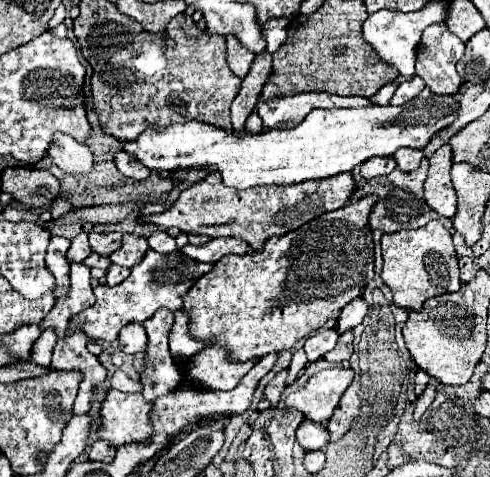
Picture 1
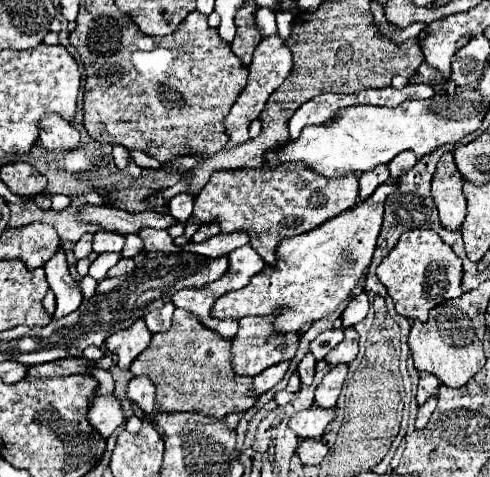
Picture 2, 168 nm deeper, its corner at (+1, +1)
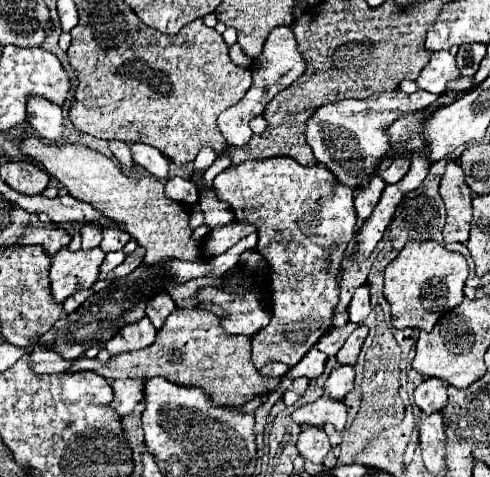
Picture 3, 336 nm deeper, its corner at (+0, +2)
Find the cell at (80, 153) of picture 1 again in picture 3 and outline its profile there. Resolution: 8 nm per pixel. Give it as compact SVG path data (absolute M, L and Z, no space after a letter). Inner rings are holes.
M28 98L28 122L42 140L58 142L64 136L62 108L44 98Z

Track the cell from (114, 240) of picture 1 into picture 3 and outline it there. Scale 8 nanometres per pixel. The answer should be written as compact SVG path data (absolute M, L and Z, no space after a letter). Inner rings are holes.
M104 228L102 230L102 244L100 244L100 250L102 252L112 252L112 250L122 250L124 244L130 240L130 234L128 232L122 232L122 230L112 230L112 228Z

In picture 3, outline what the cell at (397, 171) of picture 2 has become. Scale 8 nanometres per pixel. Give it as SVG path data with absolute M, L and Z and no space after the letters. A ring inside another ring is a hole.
M394 158L392 164L384 170L382 178L386 184L396 184L398 180L402 180L402 176L408 172L408 166L410 166L410 160L408 158Z

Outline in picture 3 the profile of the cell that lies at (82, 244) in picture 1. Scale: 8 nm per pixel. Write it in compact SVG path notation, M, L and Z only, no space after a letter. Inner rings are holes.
M96 224L82 226L80 234L82 234L82 250L92 250L102 242L102 228Z

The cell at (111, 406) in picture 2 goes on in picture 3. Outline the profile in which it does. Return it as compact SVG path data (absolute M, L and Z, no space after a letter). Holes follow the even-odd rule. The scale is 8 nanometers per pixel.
M114 380L112 382L112 390L114 390L114 400L108 404L120 418L126 418L134 406L142 400L142 390L144 390L144 380Z

